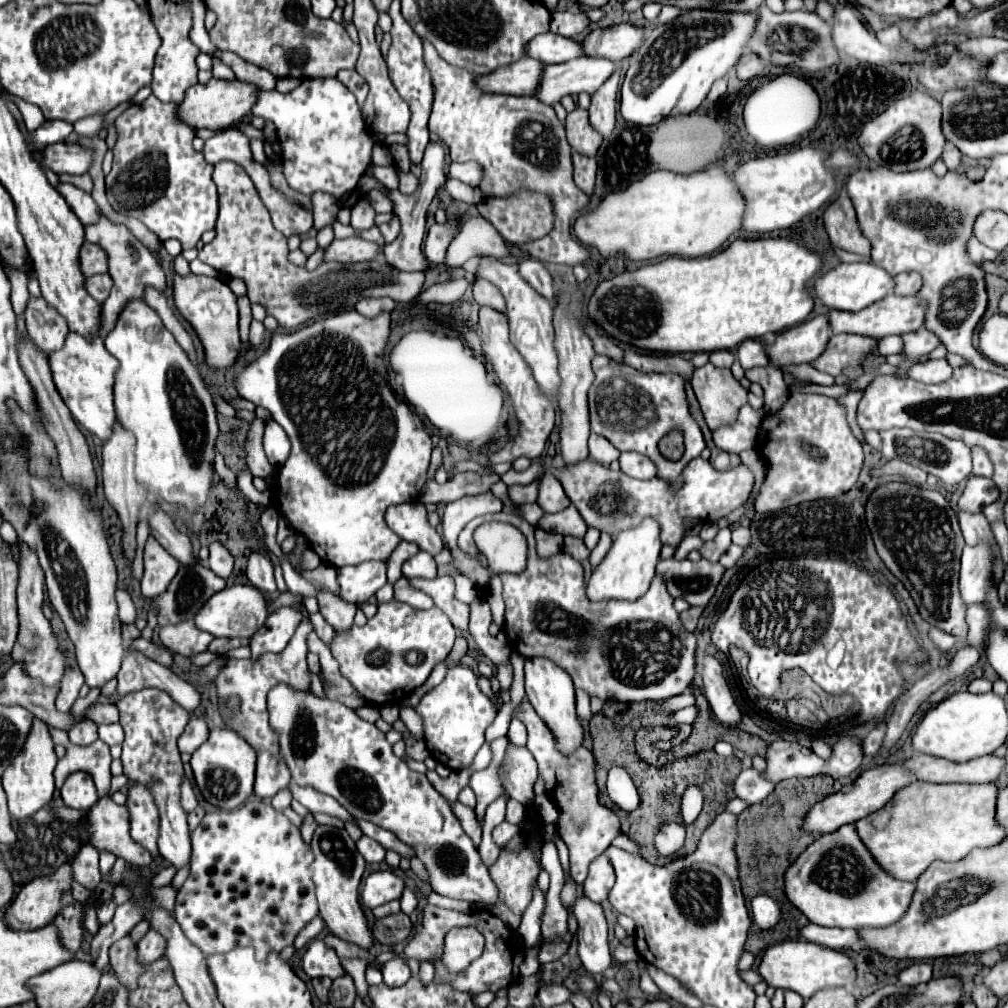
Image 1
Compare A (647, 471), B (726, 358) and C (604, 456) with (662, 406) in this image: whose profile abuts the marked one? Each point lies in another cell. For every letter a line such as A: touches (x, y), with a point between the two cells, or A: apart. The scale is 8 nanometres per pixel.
A: touches (646, 457)
B: apart
C: touches (608, 440)

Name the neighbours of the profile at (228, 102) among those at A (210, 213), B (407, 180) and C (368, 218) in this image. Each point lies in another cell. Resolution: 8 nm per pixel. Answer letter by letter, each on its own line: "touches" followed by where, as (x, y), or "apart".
A: touches (183, 121)
B: apart
C: apart

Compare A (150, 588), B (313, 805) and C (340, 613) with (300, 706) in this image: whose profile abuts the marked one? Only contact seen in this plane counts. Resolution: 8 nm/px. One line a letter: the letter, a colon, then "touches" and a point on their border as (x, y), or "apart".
A: apart
B: touches (328, 795)
C: apart

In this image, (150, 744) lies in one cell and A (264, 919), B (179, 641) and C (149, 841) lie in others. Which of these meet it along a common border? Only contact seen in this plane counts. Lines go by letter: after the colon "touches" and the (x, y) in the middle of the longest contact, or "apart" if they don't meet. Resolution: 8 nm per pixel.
A: touches (191, 849)
B: apart
C: touches (157, 812)

